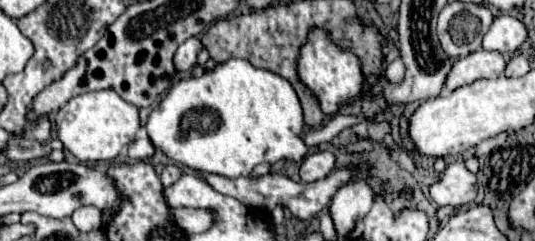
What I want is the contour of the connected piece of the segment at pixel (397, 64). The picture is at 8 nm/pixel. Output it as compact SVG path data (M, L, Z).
M398 57L394 63L390 63L390 65L386 67L384 77L386 77L390 83L398 83L398 81L404 77L404 69L402 69L402 61L400 61L400 57Z

